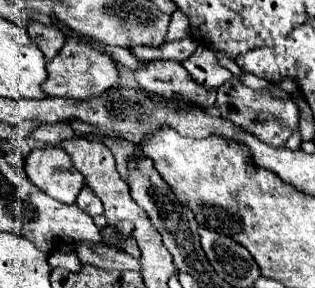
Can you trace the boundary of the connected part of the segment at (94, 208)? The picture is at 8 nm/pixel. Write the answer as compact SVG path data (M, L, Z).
M85 185L81 189L81 193L77 195L77 201L75 201L77 207L81 207L85 213L89 213L91 217L97 217L103 213L103 203L99 201L99 197Z

